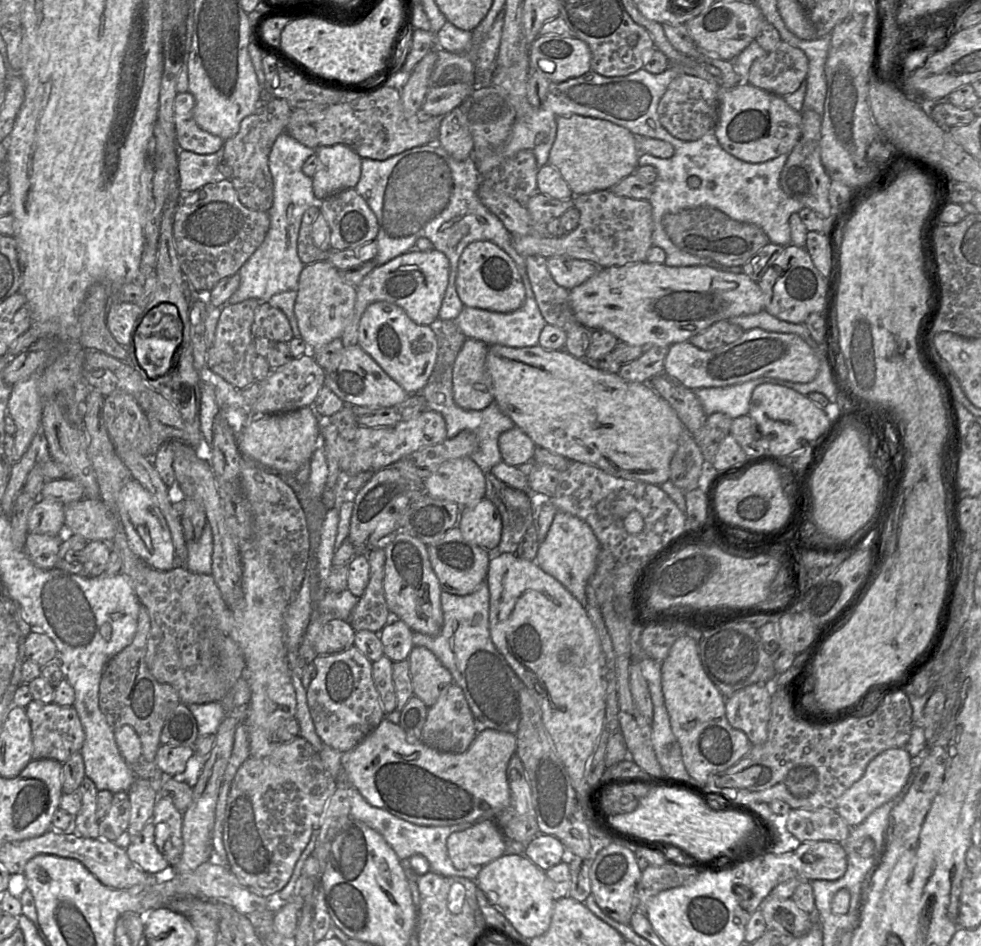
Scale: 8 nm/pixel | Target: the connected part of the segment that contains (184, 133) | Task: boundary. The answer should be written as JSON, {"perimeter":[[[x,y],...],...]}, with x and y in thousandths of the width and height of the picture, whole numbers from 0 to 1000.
{"perimeter":[[[194,97],[181,98],[177,106],[179,150],[182,159],[200,163],[225,160],[228,148],[204,135],[197,124],[199,104]]]}

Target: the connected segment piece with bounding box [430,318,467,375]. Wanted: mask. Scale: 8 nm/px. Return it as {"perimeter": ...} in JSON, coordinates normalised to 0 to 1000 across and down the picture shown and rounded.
{"perimeter":[[[445,336],[438,342],[444,354],[446,374],[444,382],[444,396],[450,396],[461,390],[467,373],[476,356],[469,350],[463,338],[450,338]]]}

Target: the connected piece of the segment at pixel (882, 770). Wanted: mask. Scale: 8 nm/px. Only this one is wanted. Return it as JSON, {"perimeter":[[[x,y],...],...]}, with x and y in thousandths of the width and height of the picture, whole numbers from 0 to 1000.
{"perimeter":[[[922,790],[900,794],[885,807],[880,820],[858,839],[854,846],[852,858],[866,875],[876,872],[892,855],[916,839],[929,814],[930,800]]]}

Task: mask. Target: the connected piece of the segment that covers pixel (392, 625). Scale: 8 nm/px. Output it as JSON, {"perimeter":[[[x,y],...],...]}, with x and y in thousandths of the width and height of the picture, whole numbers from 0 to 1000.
{"perimeter":[[[400,653],[386,669],[390,692],[400,700],[415,698],[422,684],[420,668],[411,656]]]}

